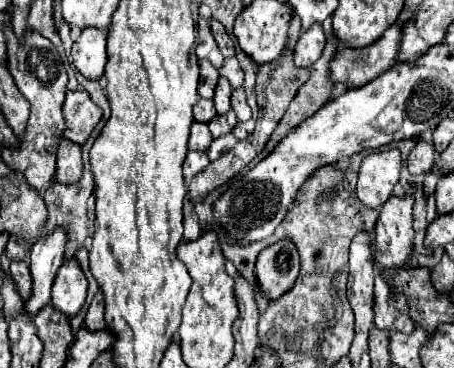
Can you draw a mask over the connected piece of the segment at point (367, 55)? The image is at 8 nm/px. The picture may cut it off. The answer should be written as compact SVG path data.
M401 23L391 25L383 37L367 47L353 49L341 43L331 63L331 79L337 83L351 83L353 87L361 87L395 65L399 47Z

